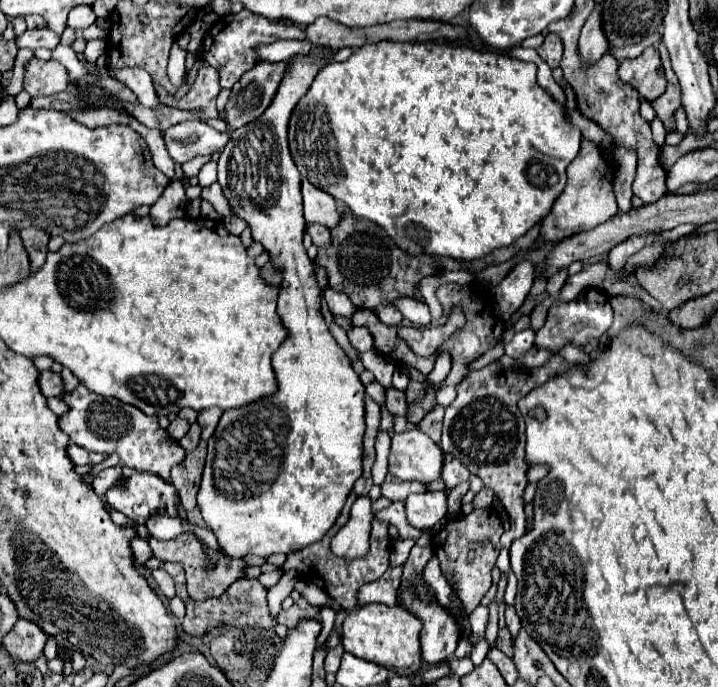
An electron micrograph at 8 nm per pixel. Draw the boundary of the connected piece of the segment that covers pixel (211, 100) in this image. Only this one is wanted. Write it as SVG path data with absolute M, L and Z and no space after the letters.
M201 67L197 71L195 83L191 85L189 93L180 99L174 98L163 87L155 85L155 93L161 101L161 105L175 107L175 109L185 109L185 111L199 111L199 119L207 121L207 119L215 119L217 117L217 109L215 109L215 99L221 91L219 85L219 75L215 67Z

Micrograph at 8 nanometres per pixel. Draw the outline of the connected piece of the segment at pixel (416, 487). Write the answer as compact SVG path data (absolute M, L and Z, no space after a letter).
M387 475L383 485L381 485L381 495L387 497L389 501L401 501L407 499L411 493L425 493L427 487L419 481L401 481L395 475Z

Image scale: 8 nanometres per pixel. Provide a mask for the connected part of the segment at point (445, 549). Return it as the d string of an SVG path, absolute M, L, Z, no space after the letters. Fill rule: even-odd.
M493 507L475 509L469 515L447 521L441 533L433 539L433 551L441 563L441 569L449 581L455 579L455 593L461 599L461 605L467 615L479 605L485 593L491 587L491 569L499 555L499 537L503 533L503 523L499 513ZM483 539L489 539L489 545L481 545ZM469 551L475 553L475 559L469 561Z

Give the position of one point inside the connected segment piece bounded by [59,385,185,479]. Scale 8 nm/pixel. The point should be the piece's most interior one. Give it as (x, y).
(103, 425)

